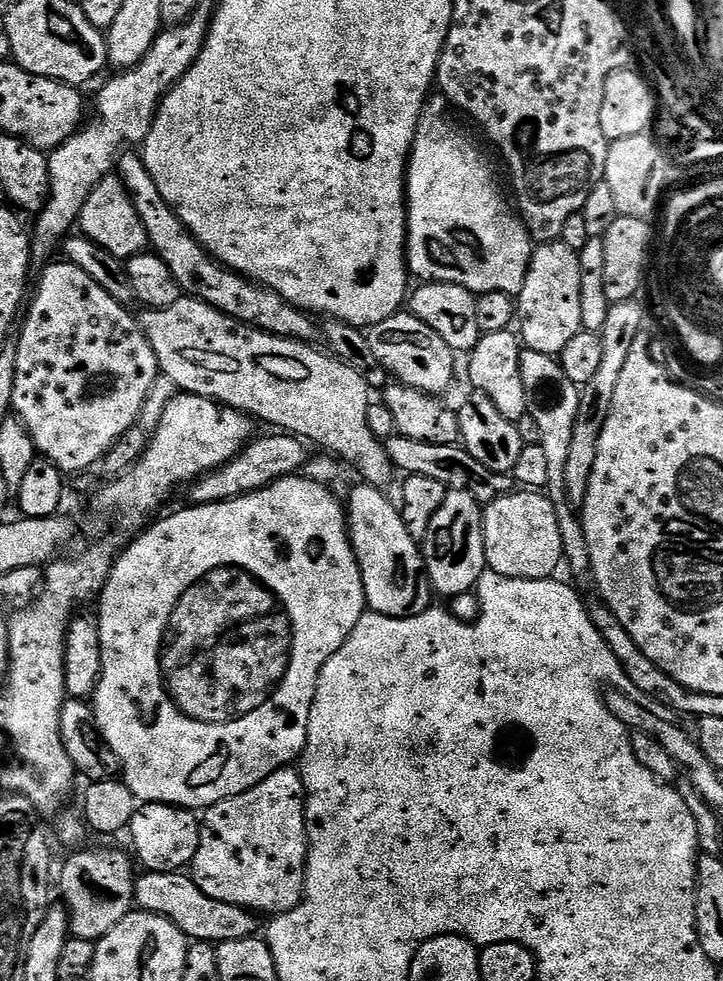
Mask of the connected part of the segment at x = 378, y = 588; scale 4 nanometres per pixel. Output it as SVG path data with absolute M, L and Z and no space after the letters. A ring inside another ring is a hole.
M360 483L348 492L346 496L346 523L356 551L356 561L364 583L364 599L371 611L389 616L390 618L406 618L427 612L434 604L432 583L424 571L424 554L421 545L410 538L410 530L406 530L406 522L402 518L399 507L392 504L383 495L381 489L373 488L371 484Z

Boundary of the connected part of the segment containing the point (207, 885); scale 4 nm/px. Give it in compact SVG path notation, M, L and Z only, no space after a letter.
M289 766L287 768L280 768L274 774L270 774L270 778L258 782L258 786L254 786L237 796L231 796L228 800L218 802L214 807L207 809L199 821L200 841L198 842L197 853L194 854L190 865L192 881L200 887L202 894L206 894L218 902L230 902L239 908L247 908L256 914L261 914L260 912L279 914L289 912L299 906L301 900L304 899L304 883L306 882L306 866L308 865L308 835L306 834L306 822L304 821L305 799L304 779L300 777L299 771L295 767Z

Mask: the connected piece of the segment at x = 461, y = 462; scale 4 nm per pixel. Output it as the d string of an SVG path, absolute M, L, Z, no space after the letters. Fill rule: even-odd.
M399 434L389 437L384 445L393 467L399 471L402 469L405 475L437 479L450 490L462 489L470 493L482 506L487 506L500 496L513 491L516 486L509 473L487 469L482 462L478 462L459 445L418 442L416 439L408 439Z

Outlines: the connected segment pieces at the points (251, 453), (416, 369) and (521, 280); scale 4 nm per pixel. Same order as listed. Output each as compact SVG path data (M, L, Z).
M275 433L266 438L253 439L247 447L227 464L201 476L187 489L188 496L193 505L221 504L223 500L233 500L246 493L256 492L284 476L297 473L308 459L305 443L299 437L291 434Z
M401 310L395 316L386 318L381 324L376 324L367 333L372 358L377 359L382 366L401 384L408 384L423 392L444 394L452 384L452 375L456 372L456 360L453 350L426 326L411 311Z
M439 94L433 95L431 99L429 99L427 103L425 103L424 111L420 114L420 124L418 125L418 127L416 127L416 140L412 144L412 154L408 158L408 175L406 177L406 203L408 205L408 246L406 249L406 255L408 257L408 271L413 277L415 277L415 279L417 276L417 281L420 282L431 282L434 284L457 284L458 286L462 286L464 289L466 289L467 292L471 292L473 294L479 294L481 292L501 292L502 294L506 294L507 296L511 296L513 298L519 297L522 286L526 282L528 267L530 266L530 262L532 261L532 253L534 251L534 241L532 235L529 234L528 227L525 226L523 220L520 219L519 211L517 211L517 209L510 203L509 197L506 195L506 192L506 197L504 197L504 192L502 189L500 189L499 182L496 181L496 172L494 169L492 169L492 164L490 161L488 161L487 154L484 153L482 149L480 149L479 142L476 141L474 137L467 136L467 134L464 133L463 130L460 129L459 126L456 125L450 117L448 117L448 112L450 113L450 105L448 101Z

